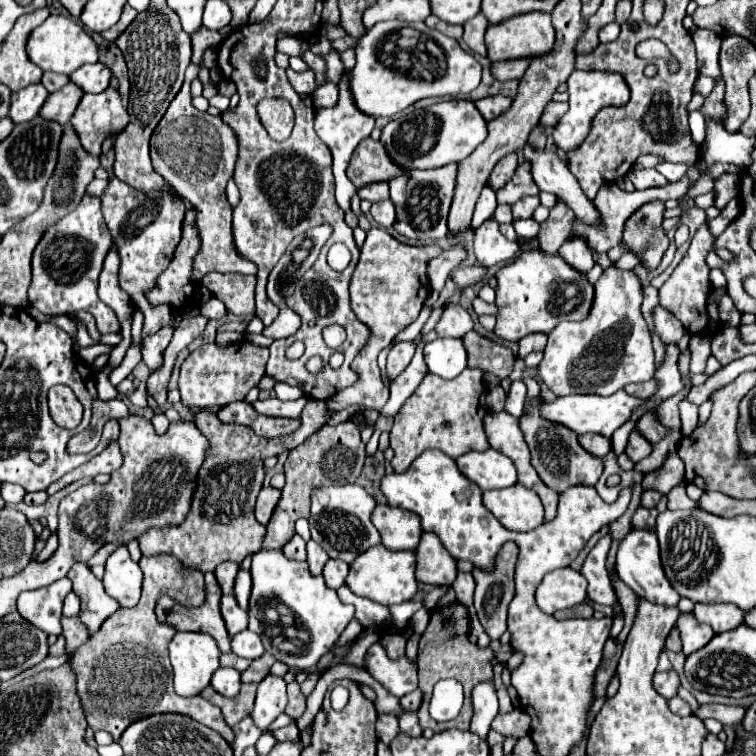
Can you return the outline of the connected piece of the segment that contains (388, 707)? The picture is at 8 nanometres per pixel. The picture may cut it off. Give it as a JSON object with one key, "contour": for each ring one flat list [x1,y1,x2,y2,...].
{"contour":[[374,686,378,698,376,698,376,710,380,714,390,714,390,712,398,712,398,698,392,696,390,692,386,692,382,686]]}

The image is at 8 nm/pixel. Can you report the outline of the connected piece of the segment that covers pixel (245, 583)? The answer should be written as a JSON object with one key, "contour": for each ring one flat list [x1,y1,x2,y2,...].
{"contour":[[238,570,236,576,236,584,234,584,234,596,238,600,238,604,246,610,246,604,250,600,250,588,252,588,252,580,250,580,250,572,248,570]]}

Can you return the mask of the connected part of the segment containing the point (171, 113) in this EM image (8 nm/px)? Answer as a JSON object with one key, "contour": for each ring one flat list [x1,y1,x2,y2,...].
{"contour":[[190,64,186,70,186,82,178,96,168,106,164,118,150,138,150,156,154,170,182,196,196,212,196,230,200,236,200,250,192,262,192,280,200,280,208,272,240,272,254,274,254,264,238,260,234,256,234,244,230,240,232,210,226,200,226,182,232,178,238,144,230,126,220,116,200,112,190,104,190,82,198,76,198,66]]}

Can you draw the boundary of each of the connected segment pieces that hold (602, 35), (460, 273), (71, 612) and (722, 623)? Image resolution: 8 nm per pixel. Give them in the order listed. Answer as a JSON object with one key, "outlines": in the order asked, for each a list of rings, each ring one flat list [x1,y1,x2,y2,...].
{"outlines":[[[612,22,612,24,608,24,608,26,602,26,602,28,600,28,598,38,600,38,600,42,602,42,602,44,608,44,608,42,616,40,616,38,618,38,618,34,620,34,620,24]],[[482,266,458,268,458,270,452,274,452,280,454,280,460,288,466,288,466,286,470,286,470,284,476,284,484,274,486,274,486,268,482,268]],[[70,592,64,600,64,614,66,616,76,616,78,612,80,612,80,598,74,592]],[[696,602,694,616,700,622,710,624,714,628,714,632,720,634,720,632,728,632,728,630,734,630,736,626,740,626,744,612,738,610,730,602,710,602,710,604]]]}

